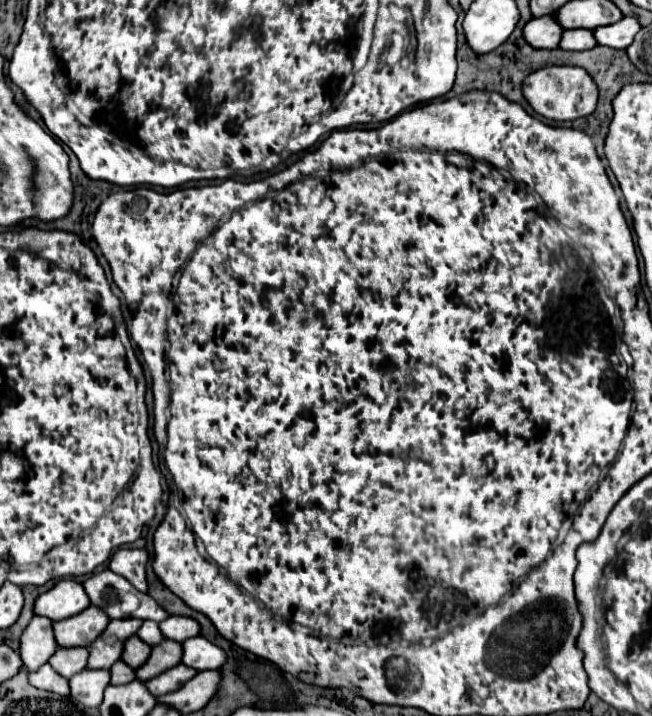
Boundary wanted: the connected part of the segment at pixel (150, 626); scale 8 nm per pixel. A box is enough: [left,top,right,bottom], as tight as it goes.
[136,621,164,647]

